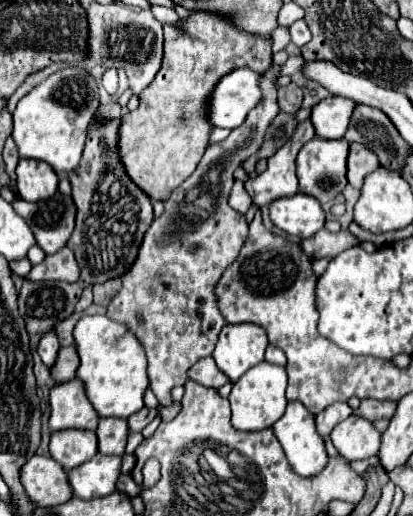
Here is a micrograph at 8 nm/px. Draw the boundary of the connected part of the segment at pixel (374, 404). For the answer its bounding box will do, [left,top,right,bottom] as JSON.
[354,400,396,420]

